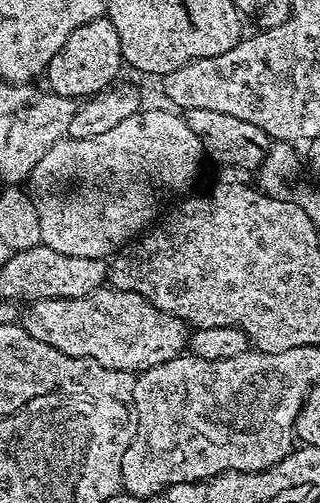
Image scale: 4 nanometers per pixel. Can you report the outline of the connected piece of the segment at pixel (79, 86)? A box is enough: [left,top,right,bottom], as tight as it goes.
[43,16,123,99]

